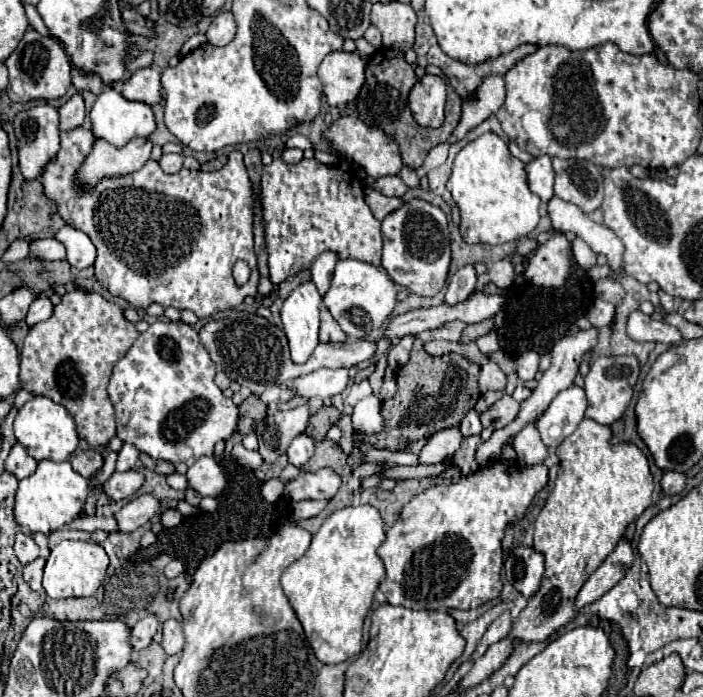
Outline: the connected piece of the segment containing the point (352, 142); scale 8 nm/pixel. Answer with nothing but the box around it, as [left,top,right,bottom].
[325,116,403,178]

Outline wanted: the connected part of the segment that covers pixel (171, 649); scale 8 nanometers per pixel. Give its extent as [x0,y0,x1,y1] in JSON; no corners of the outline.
[163,620,183,654]

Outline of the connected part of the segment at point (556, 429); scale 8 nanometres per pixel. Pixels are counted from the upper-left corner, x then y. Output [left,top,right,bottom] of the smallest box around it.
[535,384,587,446]

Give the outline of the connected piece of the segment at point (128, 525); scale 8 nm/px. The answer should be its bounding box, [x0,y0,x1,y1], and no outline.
[117,494,159,532]

